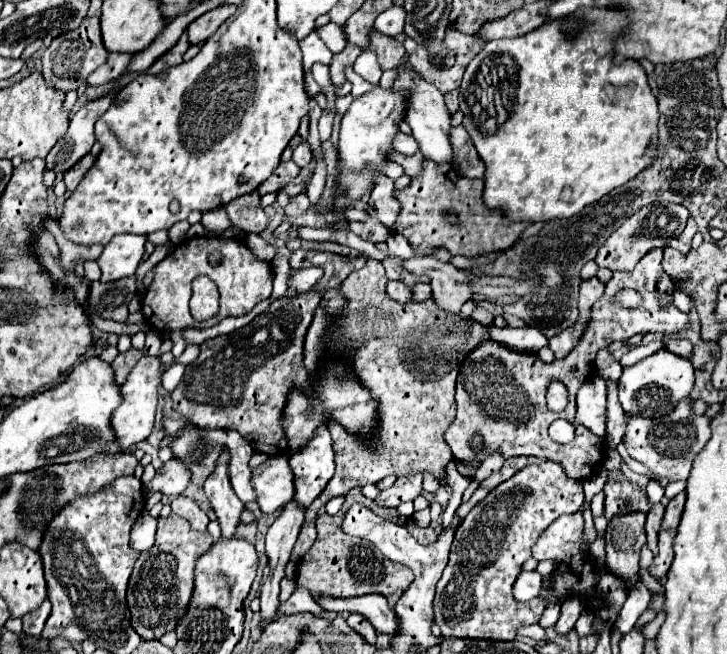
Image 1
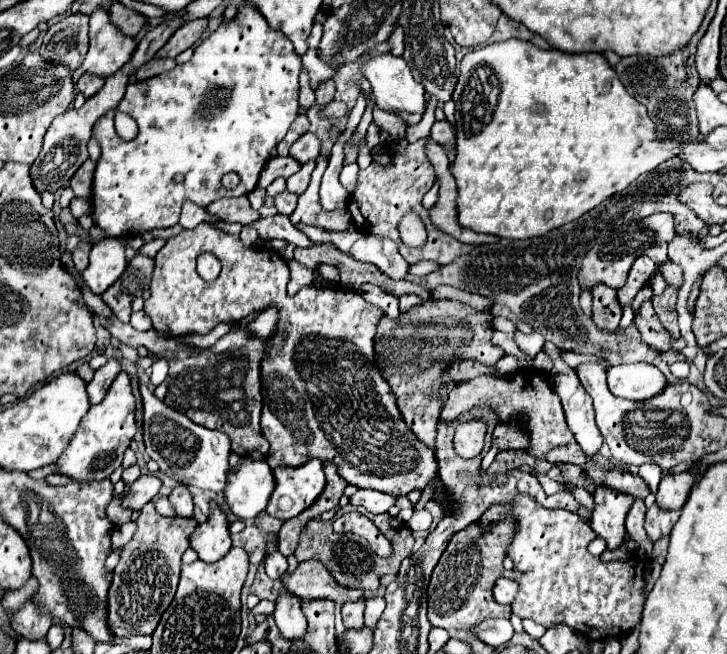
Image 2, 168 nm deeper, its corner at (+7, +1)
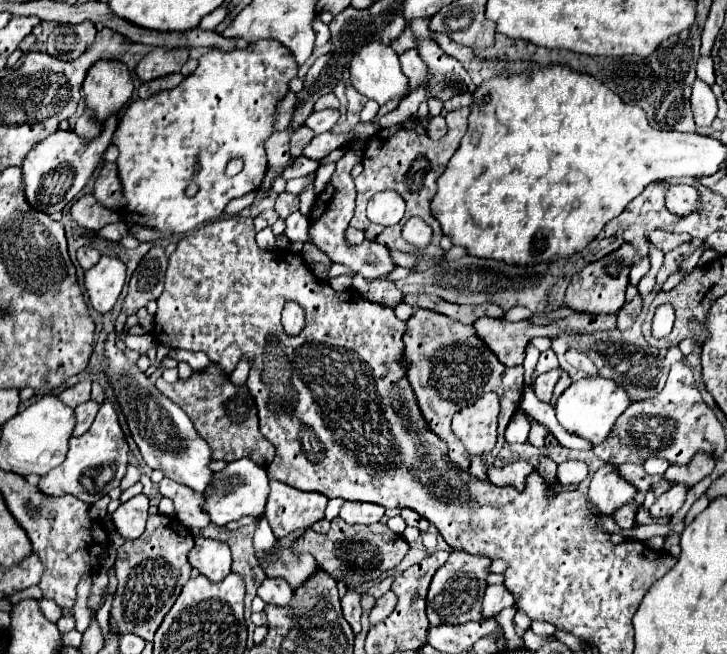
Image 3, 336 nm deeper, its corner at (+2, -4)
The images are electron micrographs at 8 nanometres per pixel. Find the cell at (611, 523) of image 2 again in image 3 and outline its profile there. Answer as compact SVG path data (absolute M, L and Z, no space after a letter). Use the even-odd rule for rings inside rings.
M612 464L602 466L594 474L588 490L588 498L602 516L612 516L618 508L634 500L636 494L638 490L626 480L622 480Z

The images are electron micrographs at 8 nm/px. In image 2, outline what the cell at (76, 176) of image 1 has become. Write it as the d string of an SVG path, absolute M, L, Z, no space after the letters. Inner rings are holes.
M87 159L87 161L79 167L79 171L75 173L75 177L71 179L71 189L75 191L75 195L77 195L77 197L87 199L87 197L91 195L91 185L93 185L95 165L97 165L95 161Z

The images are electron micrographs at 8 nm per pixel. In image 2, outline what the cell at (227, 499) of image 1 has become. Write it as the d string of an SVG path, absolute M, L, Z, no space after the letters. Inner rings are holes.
M211 503L213 515L205 525L197 525L195 533L189 537L191 549L197 553L201 561L215 563L227 555L231 549L231 539L229 539L229 523L225 519L223 509L217 503Z

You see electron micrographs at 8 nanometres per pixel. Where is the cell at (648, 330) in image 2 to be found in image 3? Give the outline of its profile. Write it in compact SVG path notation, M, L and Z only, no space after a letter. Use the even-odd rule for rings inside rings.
M636 296L630 304L620 308L620 312L618 312L618 328L628 330L632 326L632 322L636 320L636 316L640 314L640 310L642 310L642 298Z

